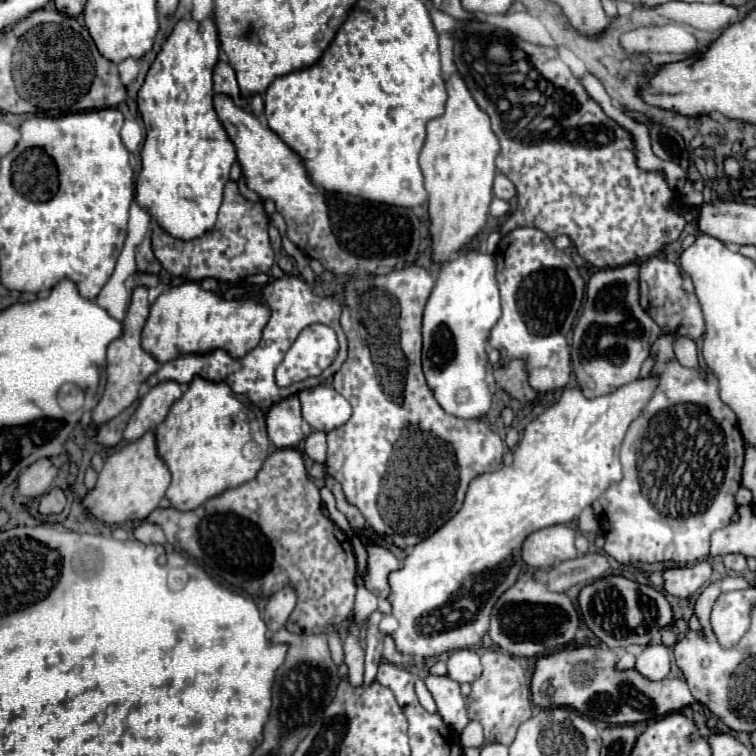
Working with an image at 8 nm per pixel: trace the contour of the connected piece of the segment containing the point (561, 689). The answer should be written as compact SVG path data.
M564 648L562 652L550 654L546 658L538 658L536 660L536 670L532 676L532 698L534 704L542 706L542 708L550 708L550 706L572 706L578 712L582 712L588 718L594 720L604 720L606 724L636 724L636 722L646 722L646 720L656 720L662 718L670 712L678 712L686 706L696 704L694 696L688 690L686 680L682 678L664 678L660 682L652 682L646 680L644 676L640 676L636 670L626 670L626 672L616 672L614 664L616 664L618 656L614 650L610 648Z

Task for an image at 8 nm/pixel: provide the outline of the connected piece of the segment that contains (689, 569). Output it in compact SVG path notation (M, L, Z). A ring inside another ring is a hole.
M702 560L694 566L676 566L676 568L664 568L664 590L676 598L690 598L702 584L710 578L710 564Z

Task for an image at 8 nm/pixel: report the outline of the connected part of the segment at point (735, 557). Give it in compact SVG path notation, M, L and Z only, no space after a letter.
M728 554L728 556L724 556L724 564L726 564L726 568L734 570L736 574L740 574L740 572L744 572L748 568L746 556L742 556L742 554Z

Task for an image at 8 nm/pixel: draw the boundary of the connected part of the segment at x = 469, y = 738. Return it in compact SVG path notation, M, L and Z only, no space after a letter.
M470 722L462 734L460 734L460 740L462 740L462 746L468 748L468 746L474 746L474 748L480 748L484 744L484 736L482 736L482 726L478 722Z

